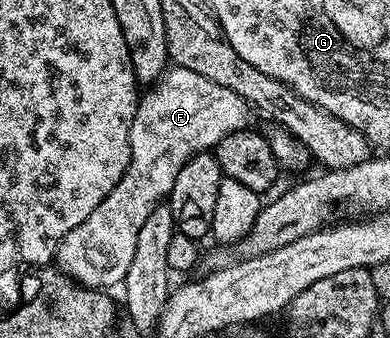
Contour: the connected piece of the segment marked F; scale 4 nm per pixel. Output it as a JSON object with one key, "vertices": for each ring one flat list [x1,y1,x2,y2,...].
{"vertices":[[167,66,162,76,149,84,141,92,138,108,130,123,130,164,124,169,124,177,116,181,116,189,88,213,88,217,72,233,65,235,58,243,56,266,59,271,69,275,75,283,83,287,110,287,122,285,125,275,131,266,135,254,136,240,144,221,157,206,164,203,169,196,172,185,176,181,176,173,189,161,191,155,209,152,217,143,224,141,234,131,244,131,251,126,252,108,245,99,241,99,232,89,224,89,224,85,216,85,216,81,208,81,208,77,200,77,200,73,192,73,192,69]]}

